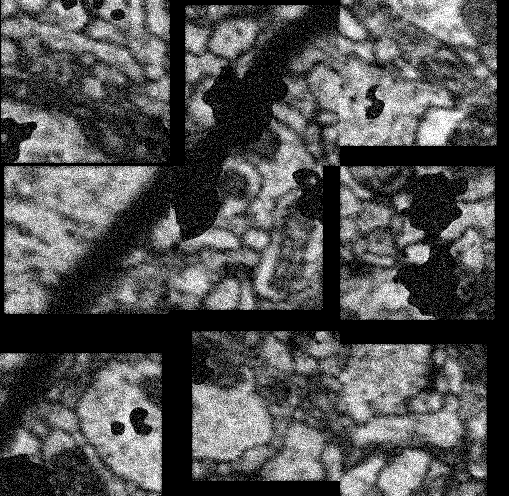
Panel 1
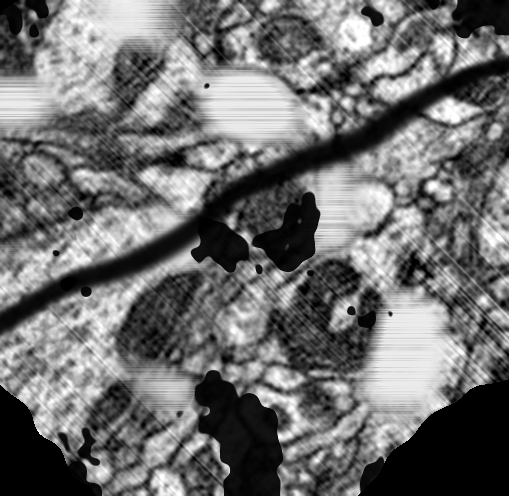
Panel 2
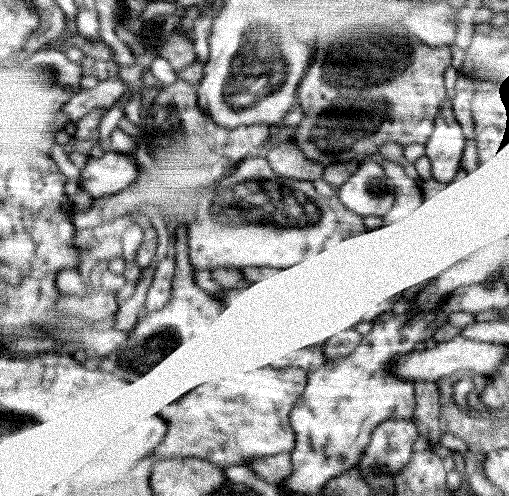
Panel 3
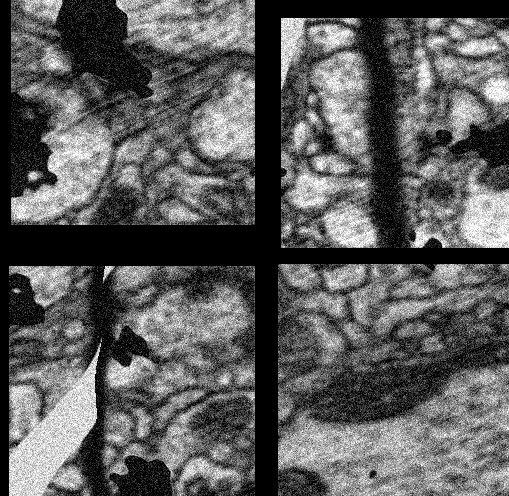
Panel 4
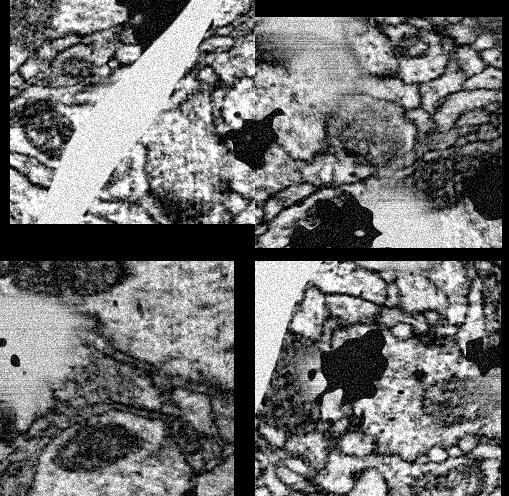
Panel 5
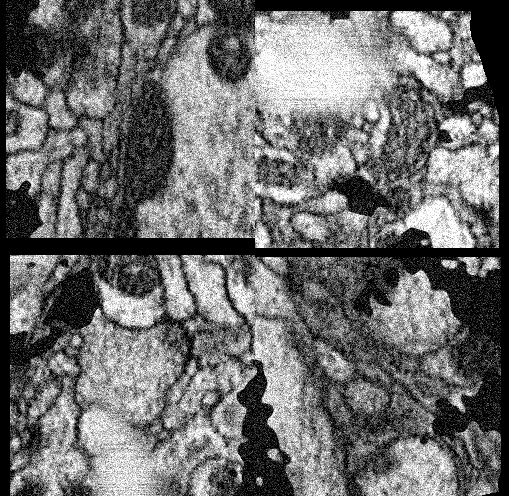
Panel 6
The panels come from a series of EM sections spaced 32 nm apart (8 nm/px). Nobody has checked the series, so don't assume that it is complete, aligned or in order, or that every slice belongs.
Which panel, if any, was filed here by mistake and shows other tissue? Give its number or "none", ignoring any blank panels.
3

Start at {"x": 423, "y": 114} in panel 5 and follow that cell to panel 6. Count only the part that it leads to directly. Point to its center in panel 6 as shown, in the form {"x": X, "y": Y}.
{"x": 96, "y": 150}

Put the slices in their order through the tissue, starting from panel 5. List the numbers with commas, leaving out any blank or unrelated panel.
5, 4, 1, 6, 2

